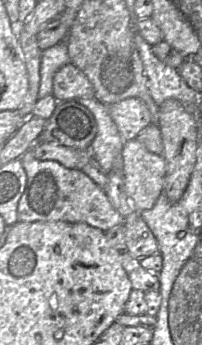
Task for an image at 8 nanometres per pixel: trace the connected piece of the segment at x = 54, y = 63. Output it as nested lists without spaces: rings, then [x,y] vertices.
[[[66,40],[42,51],[38,99],[53,94],[53,80],[55,73],[61,67],[69,63],[71,63],[71,61]]]

